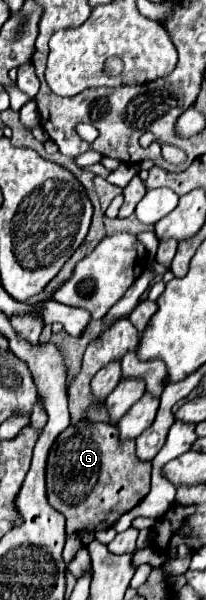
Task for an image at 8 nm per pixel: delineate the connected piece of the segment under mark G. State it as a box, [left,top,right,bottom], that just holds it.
[46,420,152,534]

